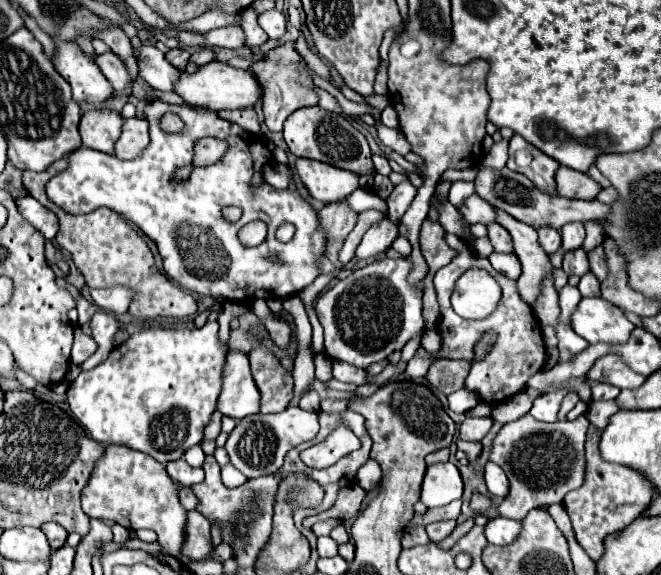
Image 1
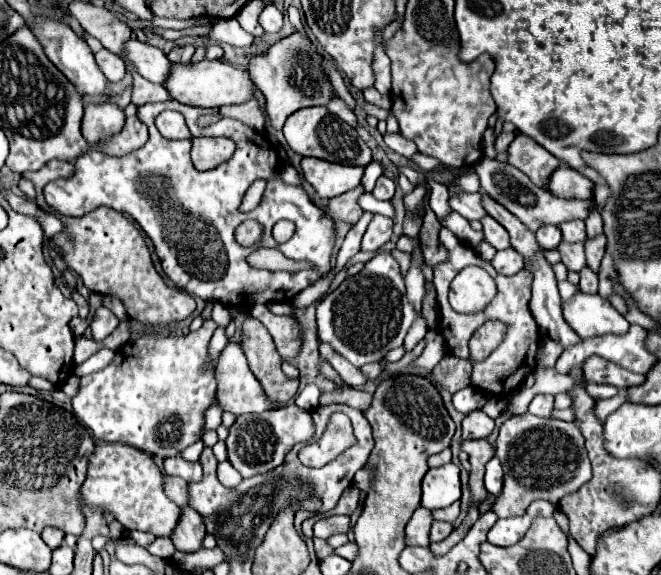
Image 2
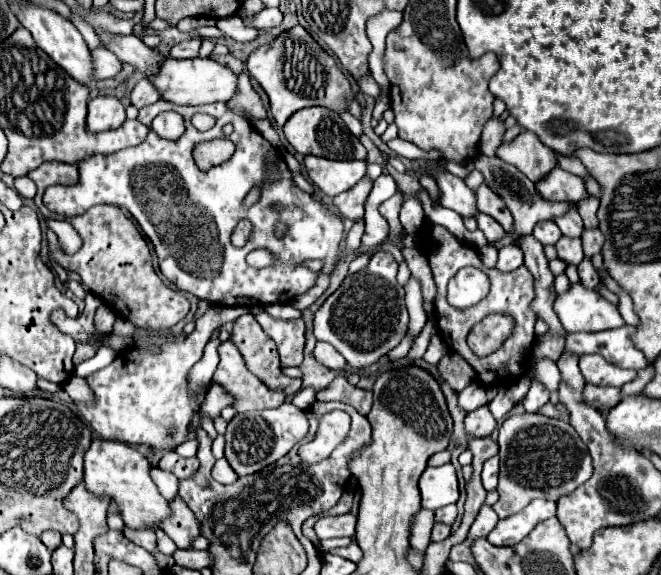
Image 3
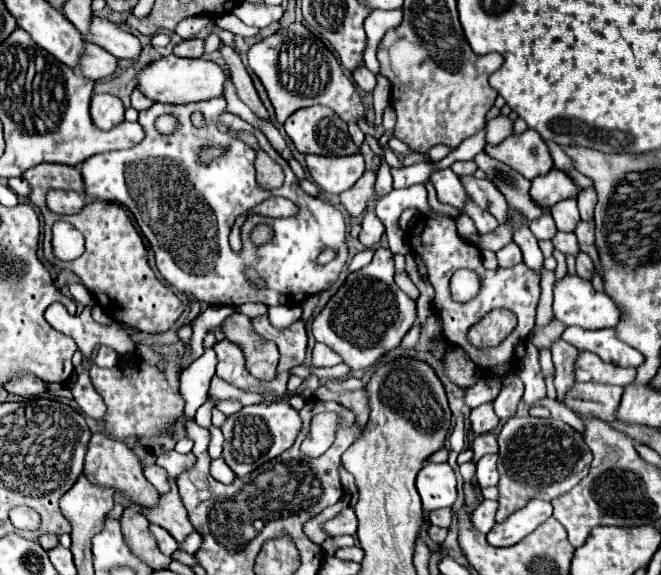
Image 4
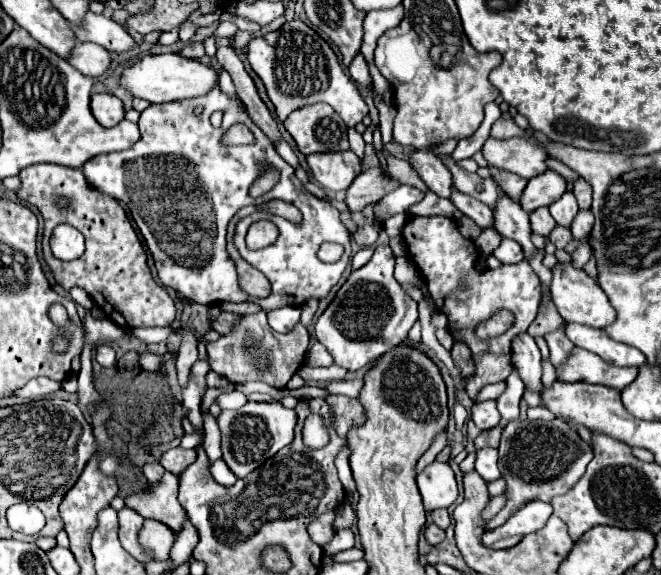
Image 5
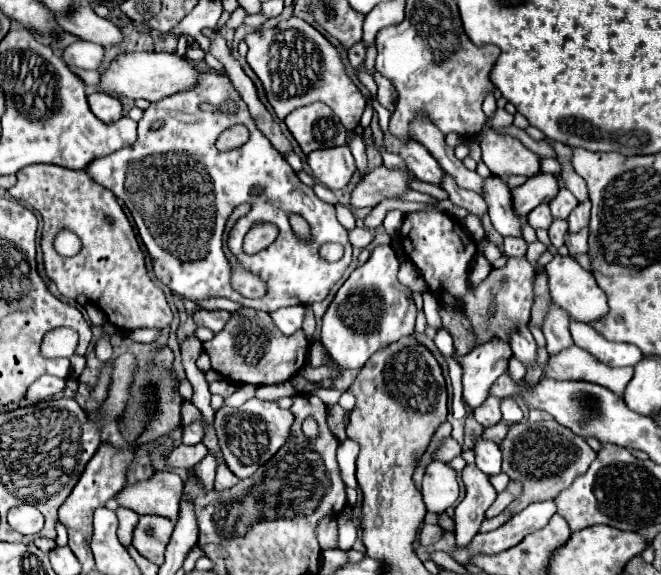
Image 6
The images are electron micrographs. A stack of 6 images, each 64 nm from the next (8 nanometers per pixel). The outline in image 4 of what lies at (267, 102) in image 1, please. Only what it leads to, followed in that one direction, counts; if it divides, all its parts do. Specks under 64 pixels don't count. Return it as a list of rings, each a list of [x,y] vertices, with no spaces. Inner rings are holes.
[[[300,22],[290,24],[290,28],[280,28],[270,38],[254,44],[248,52],[248,66],[264,84],[278,124],[284,124],[290,114],[312,104],[332,108],[344,122],[364,116],[362,100],[350,78],[344,76],[336,56]],[[286,86],[300,86],[300,94],[290,92]]]

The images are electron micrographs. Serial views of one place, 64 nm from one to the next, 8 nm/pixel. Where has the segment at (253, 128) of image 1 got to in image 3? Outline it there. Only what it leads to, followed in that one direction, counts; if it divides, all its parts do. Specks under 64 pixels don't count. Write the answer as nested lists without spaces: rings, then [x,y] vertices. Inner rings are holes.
[[[246,72],[240,74],[240,90],[236,94],[234,100],[230,100],[230,104],[226,104],[228,110],[232,110],[234,114],[248,114],[252,120],[264,120],[266,118],[266,110],[262,106],[260,96],[254,92],[254,88],[250,86],[250,78]]]

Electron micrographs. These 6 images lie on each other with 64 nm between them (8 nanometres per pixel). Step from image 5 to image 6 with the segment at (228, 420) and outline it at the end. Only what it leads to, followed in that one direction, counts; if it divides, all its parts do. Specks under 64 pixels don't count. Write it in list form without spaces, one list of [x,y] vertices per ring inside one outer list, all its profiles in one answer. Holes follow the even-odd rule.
[[[258,398],[248,400],[238,410],[222,406],[216,412],[214,428],[218,434],[218,444],[224,454],[226,466],[238,478],[252,476],[262,464],[266,464],[288,442],[292,420],[294,416],[290,410],[282,410],[276,402],[264,402]]]

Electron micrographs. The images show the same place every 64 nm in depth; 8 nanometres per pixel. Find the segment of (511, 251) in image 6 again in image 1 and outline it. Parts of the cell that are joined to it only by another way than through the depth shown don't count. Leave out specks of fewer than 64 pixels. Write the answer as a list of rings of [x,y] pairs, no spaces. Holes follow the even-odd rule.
[[[490,254],[490,264],[494,270],[498,270],[500,274],[508,276],[510,280],[518,280],[520,276],[520,260],[516,260],[516,254]]]

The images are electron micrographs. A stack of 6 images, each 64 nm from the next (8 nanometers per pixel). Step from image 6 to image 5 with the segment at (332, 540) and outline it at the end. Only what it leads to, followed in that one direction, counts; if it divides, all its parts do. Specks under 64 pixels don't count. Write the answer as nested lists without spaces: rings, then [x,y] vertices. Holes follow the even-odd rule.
[[[334,510],[332,512],[324,512],[316,520],[312,520],[312,524],[308,524],[308,534],[310,534],[310,538],[316,544],[324,546],[326,542],[332,540],[332,536],[334,536],[334,532],[332,532],[332,520],[334,520]]]

